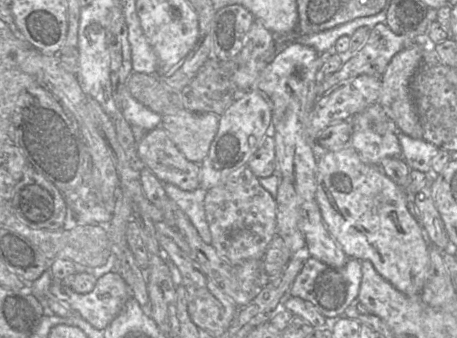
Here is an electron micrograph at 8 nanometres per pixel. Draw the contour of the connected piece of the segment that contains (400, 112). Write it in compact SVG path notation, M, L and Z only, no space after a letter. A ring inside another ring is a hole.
M421 43L414 44L409 49L397 53L388 64L380 78L381 89L379 103L386 115L395 123L397 130L414 139L423 139L423 127L410 92L410 81L421 65L424 49Z

